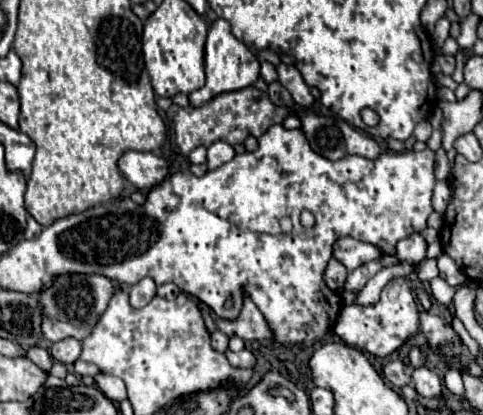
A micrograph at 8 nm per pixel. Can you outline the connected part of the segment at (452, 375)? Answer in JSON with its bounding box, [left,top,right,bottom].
[446,370,464,396]

